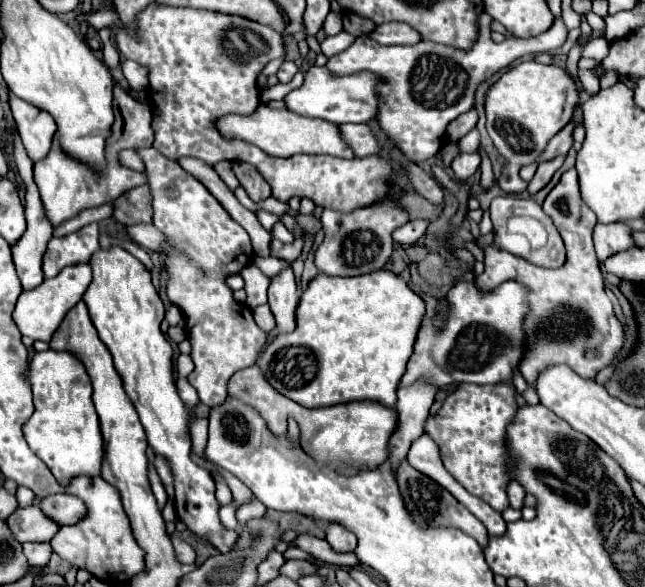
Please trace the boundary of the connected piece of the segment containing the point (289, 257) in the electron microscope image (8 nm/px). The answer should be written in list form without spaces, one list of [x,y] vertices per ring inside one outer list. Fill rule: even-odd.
[[[297,237],[293,243],[279,243],[277,239],[273,239],[271,241],[271,255],[293,263],[301,255],[303,243],[305,243],[305,237]]]

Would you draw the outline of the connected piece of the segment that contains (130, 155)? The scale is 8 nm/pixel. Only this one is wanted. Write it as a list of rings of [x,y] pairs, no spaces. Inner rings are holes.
[[[122,150],[119,153],[119,161],[122,165],[135,171],[142,172],[144,170],[144,164],[135,150]],[[136,160],[138,160],[138,162],[135,162]]]

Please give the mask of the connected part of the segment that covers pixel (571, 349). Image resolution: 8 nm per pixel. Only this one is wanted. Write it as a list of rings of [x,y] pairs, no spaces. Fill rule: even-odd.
[[[571,167],[561,175],[561,181],[551,189],[543,203],[543,211],[553,219],[559,229],[565,247],[567,261],[559,269],[535,267],[509,251],[499,247],[483,247],[485,251],[485,271],[475,277],[481,289],[493,289],[507,279],[517,279],[531,289],[531,313],[525,321],[527,335],[531,343],[527,357],[521,361],[521,375],[529,385],[535,383],[541,371],[551,365],[569,365],[579,377],[595,379],[595,375],[611,365],[621,353],[625,337],[623,327],[613,313],[613,305],[603,287],[601,263],[593,249],[593,227],[597,225],[595,213],[583,203],[579,193],[577,169]]]

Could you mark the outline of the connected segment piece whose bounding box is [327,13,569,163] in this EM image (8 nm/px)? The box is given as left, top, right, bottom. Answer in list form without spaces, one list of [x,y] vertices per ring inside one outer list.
[[[483,13],[479,17],[481,35],[471,51],[461,51],[455,47],[419,41],[415,45],[379,45],[373,39],[361,35],[355,43],[329,57],[327,67],[335,75],[349,75],[357,71],[373,71],[383,83],[377,87],[379,95],[379,115],[377,121],[383,131],[397,143],[397,147],[411,159],[413,163],[425,161],[433,157],[447,139],[447,125],[457,119],[461,113],[473,107],[475,89],[481,81],[489,79],[501,67],[509,67],[523,55],[535,55],[543,51],[553,51],[561,47],[567,39],[569,29],[563,23],[563,17],[555,19],[551,29],[531,39],[505,39],[503,43],[495,43],[491,39],[491,15]]]

